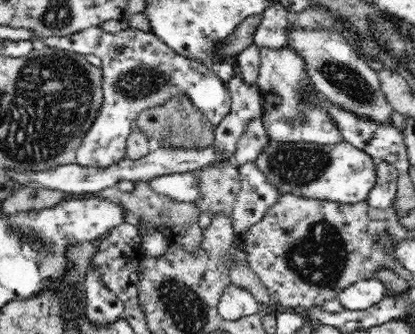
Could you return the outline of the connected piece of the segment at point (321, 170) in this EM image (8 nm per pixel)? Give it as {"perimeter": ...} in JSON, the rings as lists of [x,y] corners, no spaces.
{"perimeter":[[[270,140],[255,162],[268,180],[281,189],[281,196],[293,194],[335,203],[359,203],[367,200],[377,181],[377,165],[373,157],[345,141],[319,144]]]}

